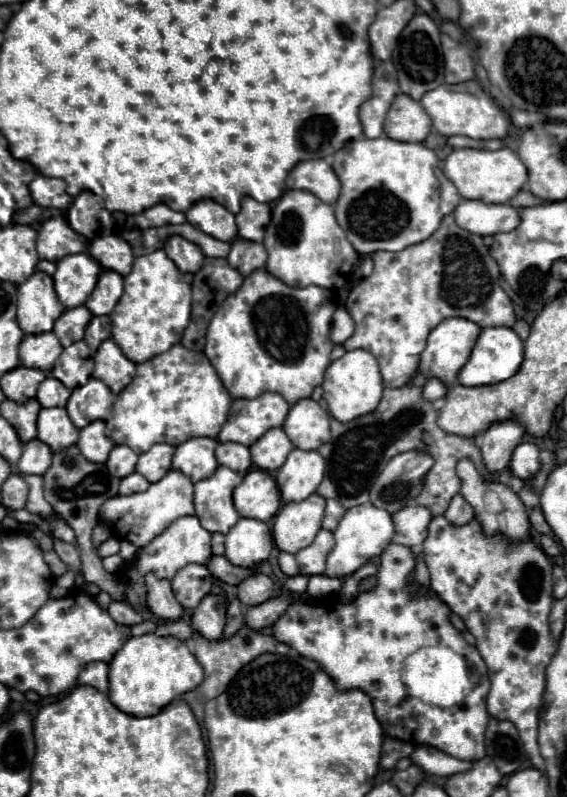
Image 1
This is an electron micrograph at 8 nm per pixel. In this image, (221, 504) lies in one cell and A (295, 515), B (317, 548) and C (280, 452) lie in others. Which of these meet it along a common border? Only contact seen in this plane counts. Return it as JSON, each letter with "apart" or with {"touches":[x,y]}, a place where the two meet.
{"A":"apart","B":"apart","C":"apart"}

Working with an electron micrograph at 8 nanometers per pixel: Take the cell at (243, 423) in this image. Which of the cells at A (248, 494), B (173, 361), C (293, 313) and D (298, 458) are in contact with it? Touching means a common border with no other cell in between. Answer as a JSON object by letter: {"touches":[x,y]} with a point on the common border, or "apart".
{"A":"apart","B":{"touches":[225,420]},"C":{"touches":[263,392]},"D":"apart"}

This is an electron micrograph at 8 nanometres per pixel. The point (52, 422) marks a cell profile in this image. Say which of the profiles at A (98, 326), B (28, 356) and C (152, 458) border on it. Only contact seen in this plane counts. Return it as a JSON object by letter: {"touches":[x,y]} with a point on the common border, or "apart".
{"A":"apart","B":"apart","C":"apart"}

